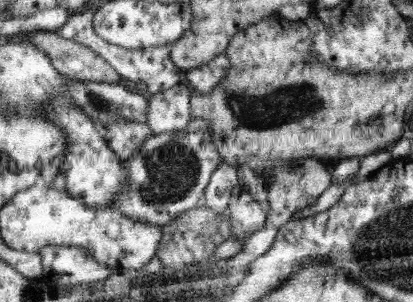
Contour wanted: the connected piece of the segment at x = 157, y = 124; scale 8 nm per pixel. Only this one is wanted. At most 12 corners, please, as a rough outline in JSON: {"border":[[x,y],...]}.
{"border":[[179,82],[148,96],[155,134],[191,120],[190,90]]}

